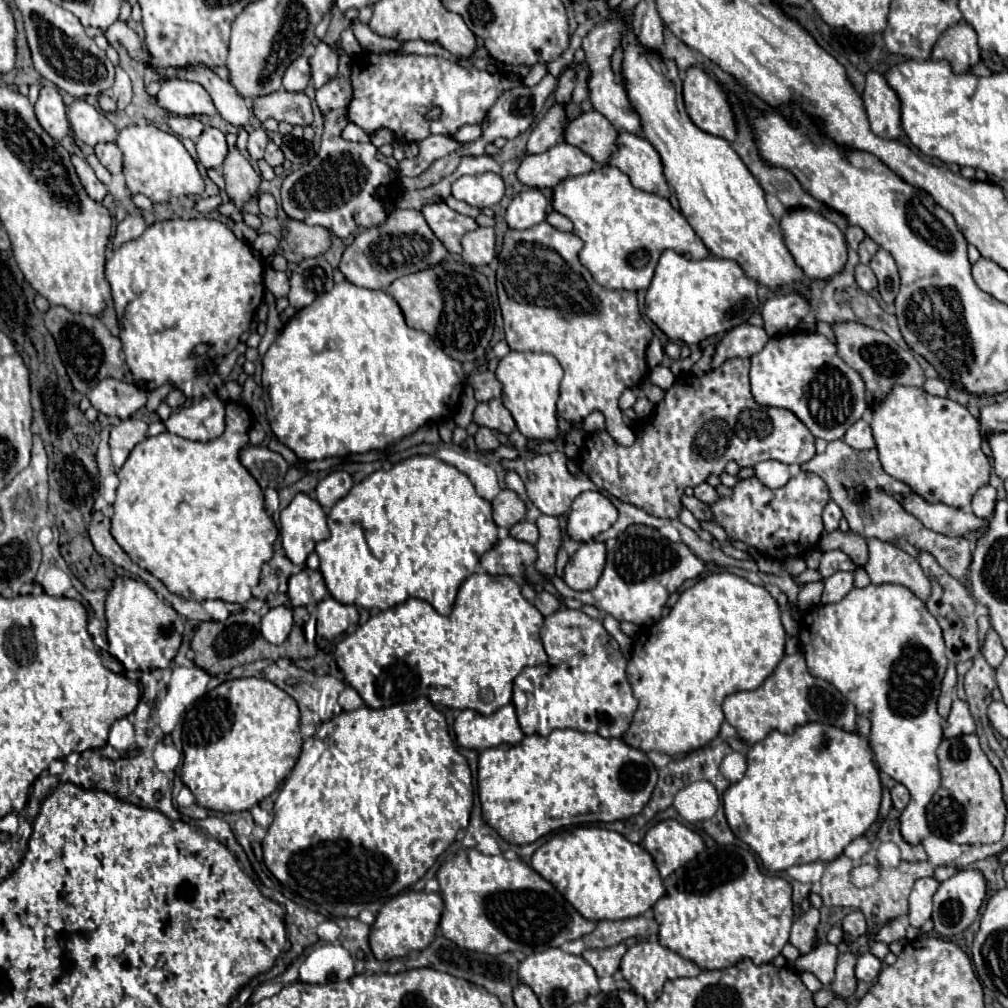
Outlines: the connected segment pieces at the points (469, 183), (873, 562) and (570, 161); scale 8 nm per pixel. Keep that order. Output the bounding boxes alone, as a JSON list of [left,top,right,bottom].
[[452,173,504,209],[866,537,930,599],[516,143,594,189]]

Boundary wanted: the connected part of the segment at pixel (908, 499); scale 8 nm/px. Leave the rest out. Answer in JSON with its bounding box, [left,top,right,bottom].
[896,493,986,535]

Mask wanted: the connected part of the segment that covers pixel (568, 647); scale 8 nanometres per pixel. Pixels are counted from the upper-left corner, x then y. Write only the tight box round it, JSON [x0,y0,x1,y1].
[512,607,638,739]

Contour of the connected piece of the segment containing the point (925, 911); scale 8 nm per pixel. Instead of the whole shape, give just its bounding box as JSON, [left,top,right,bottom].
[910,877,938,927]

